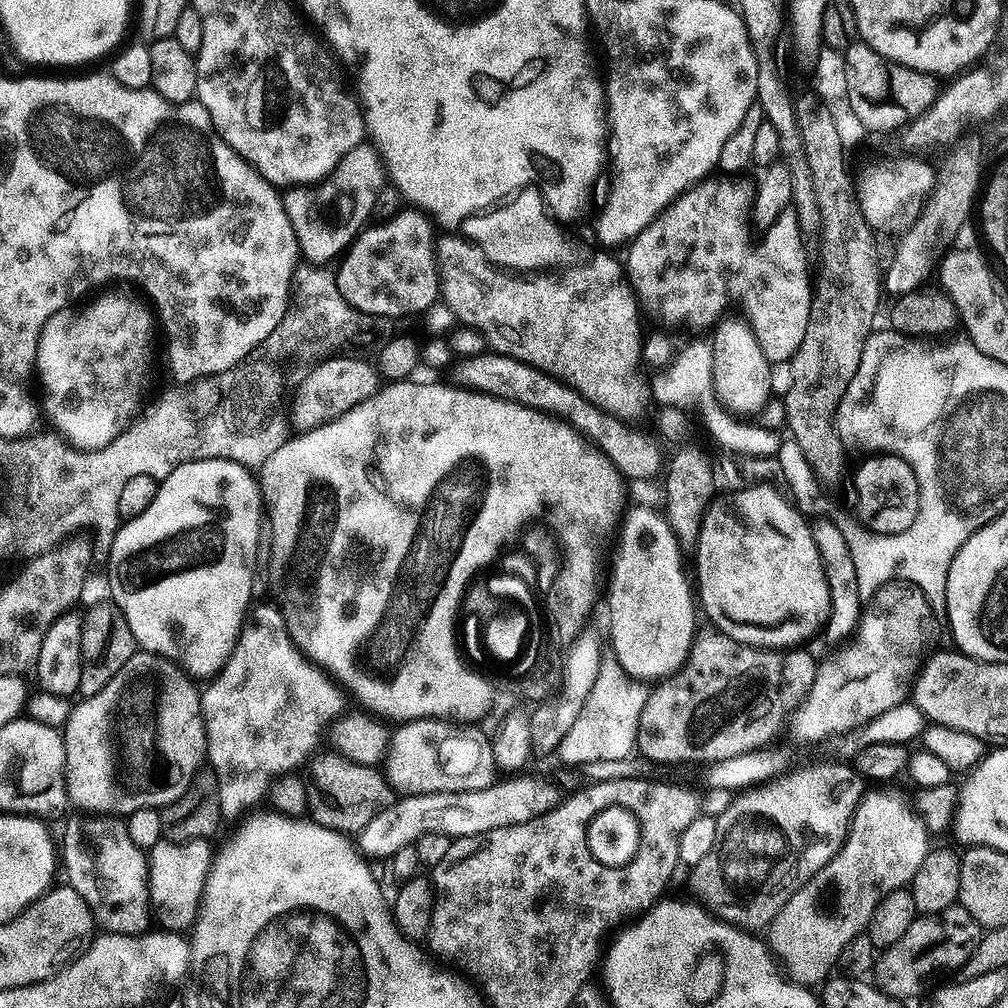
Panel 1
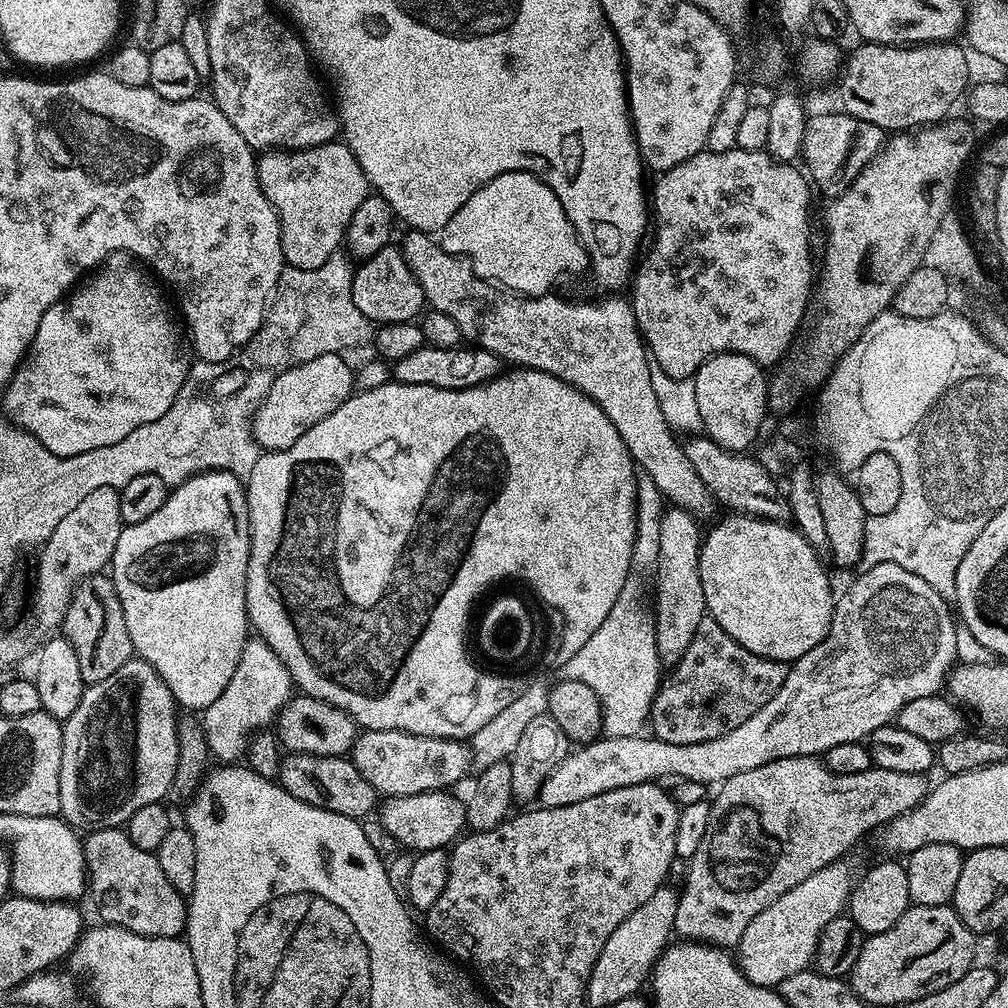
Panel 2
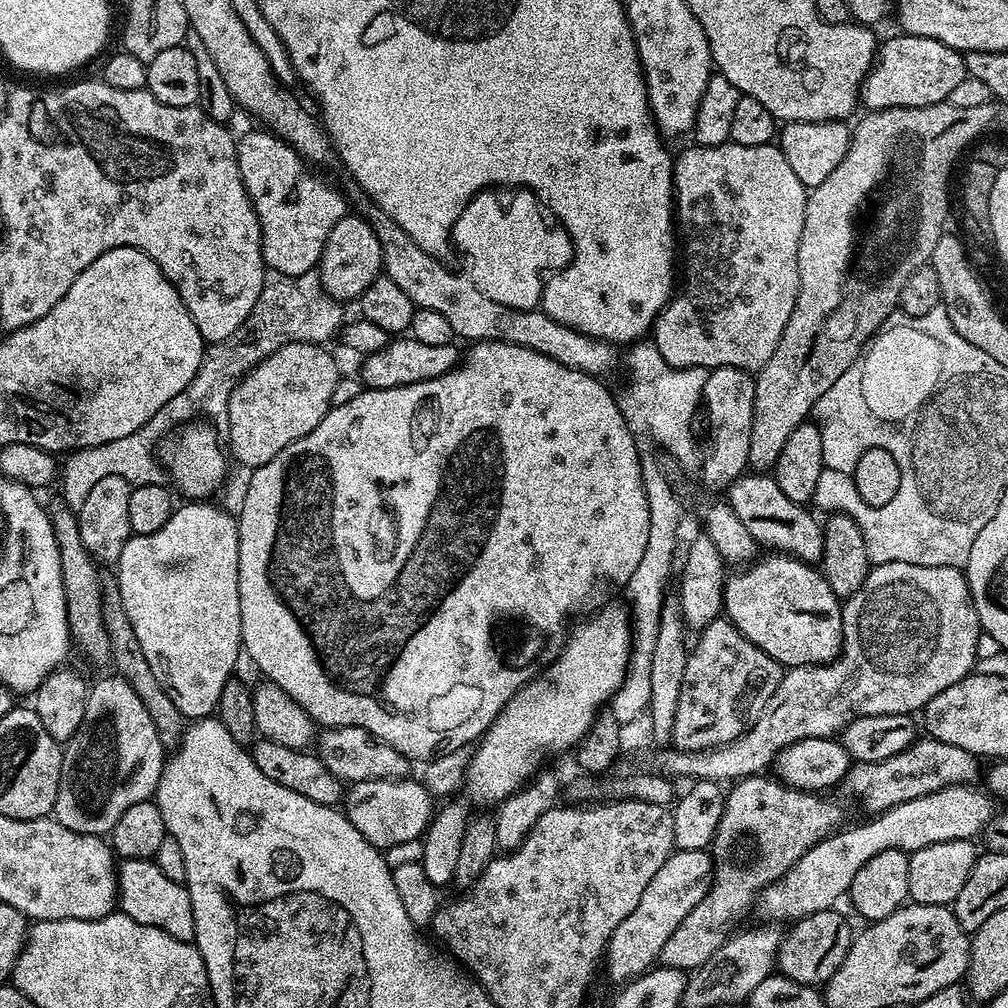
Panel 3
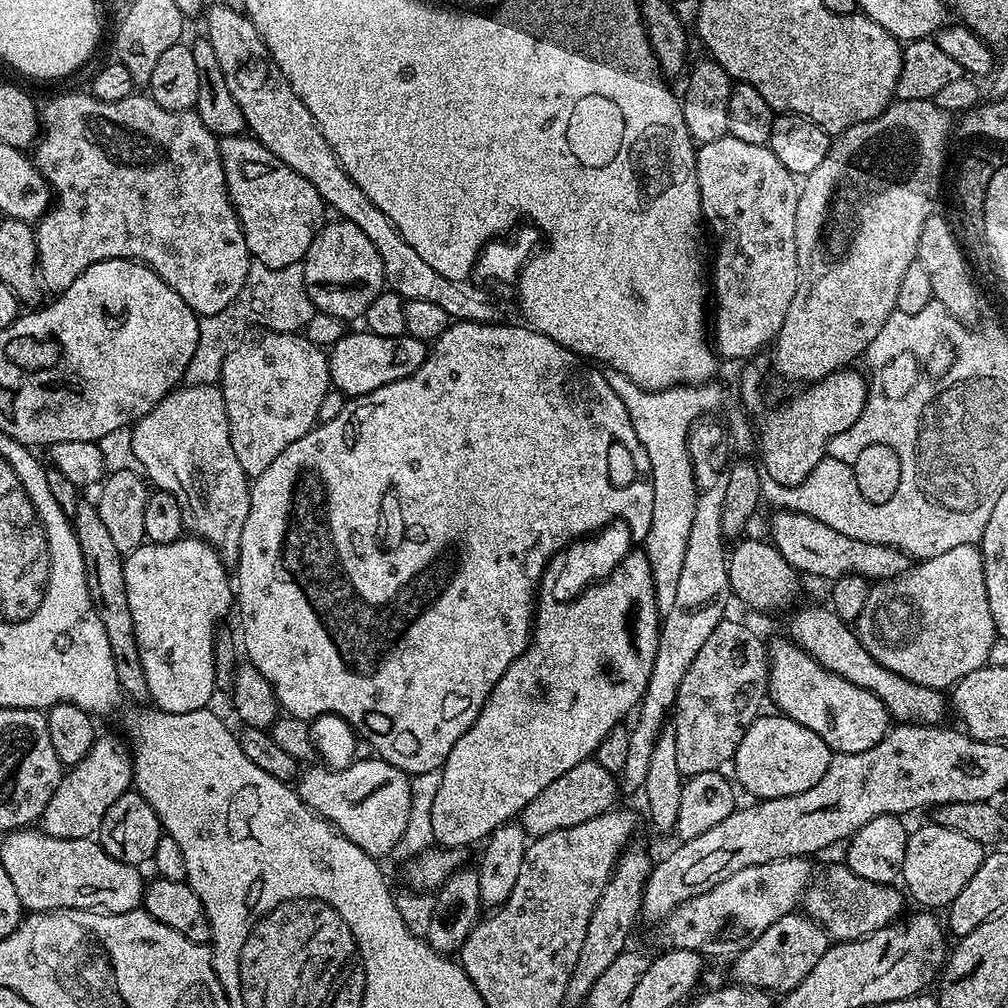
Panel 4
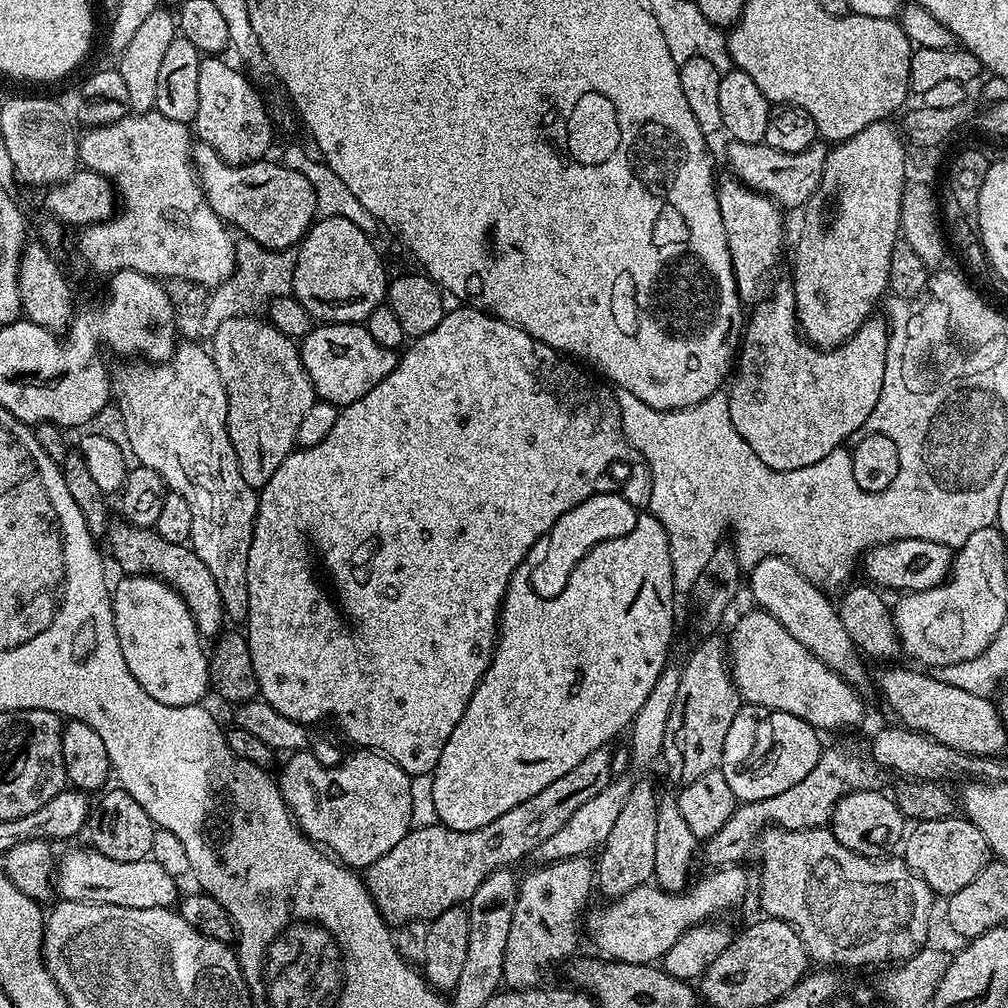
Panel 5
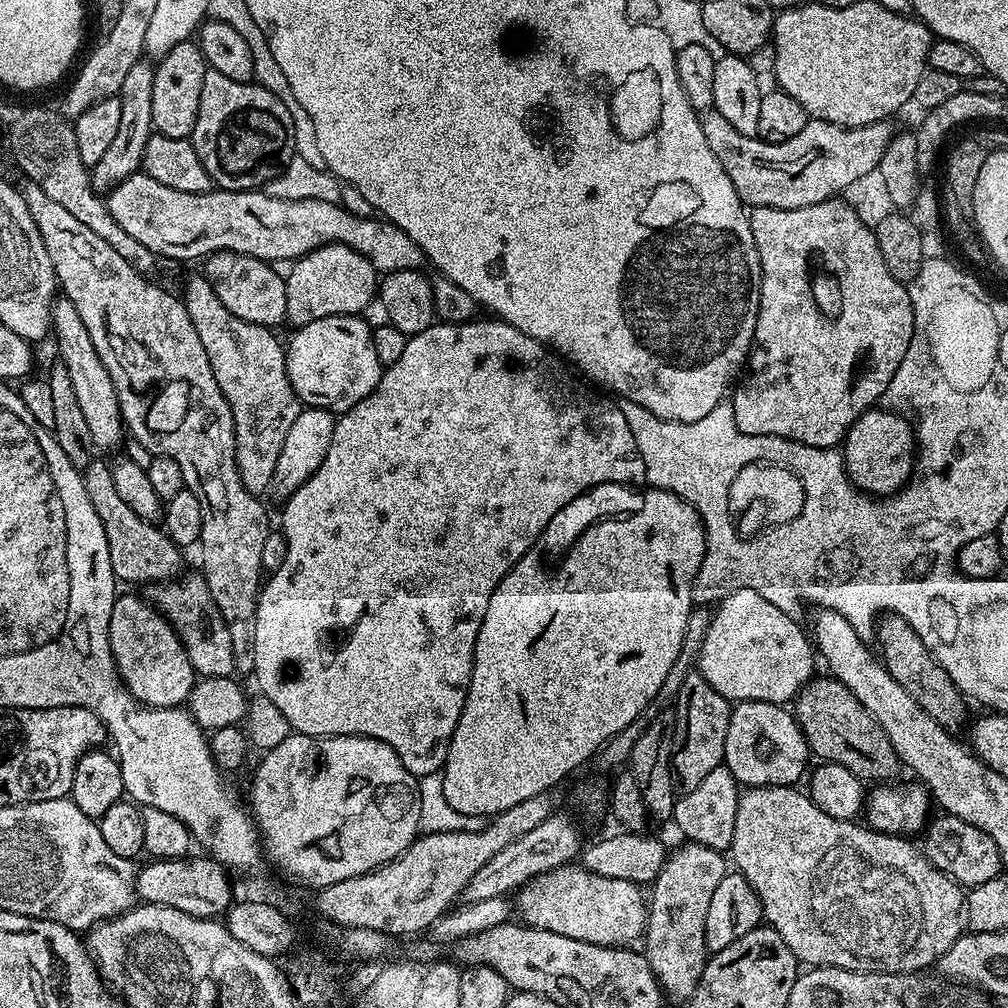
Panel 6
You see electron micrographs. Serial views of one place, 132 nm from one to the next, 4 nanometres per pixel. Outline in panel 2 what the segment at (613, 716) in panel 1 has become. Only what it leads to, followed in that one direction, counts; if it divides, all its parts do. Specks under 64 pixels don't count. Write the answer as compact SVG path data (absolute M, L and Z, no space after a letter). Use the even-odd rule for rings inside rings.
M636 578L626 581L610 614L606 614L606 622L602 622L602 626L598 626L598 630L590 634L586 646L582 646L582 650L578 650L578 654L574 654L574 658L563 665L568 667L568 672L572 672L572 678L584 676L584 683L597 695L603 712L604 736L635 736L643 729L640 728L643 724L645 727L652 710L652 700L662 683L662 661L656 645L656 622L653 613L649 609L647 612L640 601L640 584Z

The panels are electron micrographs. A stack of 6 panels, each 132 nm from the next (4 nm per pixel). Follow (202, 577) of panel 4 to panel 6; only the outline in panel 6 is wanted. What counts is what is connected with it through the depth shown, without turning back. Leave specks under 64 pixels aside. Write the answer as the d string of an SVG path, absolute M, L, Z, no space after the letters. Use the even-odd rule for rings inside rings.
M120 594L114 602L108 637L116 675L127 695L137 704L149 708L175 708L187 701L198 677L172 625L145 597L144 600L140 596Z

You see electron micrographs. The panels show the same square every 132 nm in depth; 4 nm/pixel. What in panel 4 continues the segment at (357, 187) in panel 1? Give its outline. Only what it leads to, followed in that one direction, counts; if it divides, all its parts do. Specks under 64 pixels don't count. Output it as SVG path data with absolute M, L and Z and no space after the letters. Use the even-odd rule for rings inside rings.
M251 135L222 136L219 141L228 199L236 207L249 257L271 268L301 263L326 220L326 205L318 190Z

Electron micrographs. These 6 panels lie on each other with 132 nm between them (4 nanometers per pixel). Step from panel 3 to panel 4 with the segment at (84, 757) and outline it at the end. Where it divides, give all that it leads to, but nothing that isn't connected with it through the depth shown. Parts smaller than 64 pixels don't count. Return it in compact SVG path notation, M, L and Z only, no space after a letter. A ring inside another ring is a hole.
M97 735L86 758L61 775L38 821L39 831L43 835L63 840L87 840L99 833L106 810L110 810L110 806L114 806L114 802L118 802L118 798L133 787L132 757L125 741L121 737L120 740L116 736Z

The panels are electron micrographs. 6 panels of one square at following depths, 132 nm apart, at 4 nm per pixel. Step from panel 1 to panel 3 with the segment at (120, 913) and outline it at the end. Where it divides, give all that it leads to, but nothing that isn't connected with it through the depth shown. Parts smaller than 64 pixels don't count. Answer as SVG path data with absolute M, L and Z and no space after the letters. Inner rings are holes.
M121 859L116 873L116 891L119 911L125 916L134 918L134 922L154 926L179 940L195 941L194 910L187 887L174 882L174 878L166 878L166 874L158 870L155 859Z

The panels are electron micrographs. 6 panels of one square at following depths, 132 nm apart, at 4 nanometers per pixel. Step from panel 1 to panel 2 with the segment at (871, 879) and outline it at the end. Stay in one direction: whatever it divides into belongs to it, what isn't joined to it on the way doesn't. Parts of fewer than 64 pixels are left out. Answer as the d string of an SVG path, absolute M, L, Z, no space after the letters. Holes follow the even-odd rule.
M844 862L828 864L810 874L798 886L786 890L778 902L766 906L742 934L738 945L738 963L744 976L763 988L775 989L790 974L805 971L815 961L816 947L822 930L847 909L848 899L854 889L854 876Z

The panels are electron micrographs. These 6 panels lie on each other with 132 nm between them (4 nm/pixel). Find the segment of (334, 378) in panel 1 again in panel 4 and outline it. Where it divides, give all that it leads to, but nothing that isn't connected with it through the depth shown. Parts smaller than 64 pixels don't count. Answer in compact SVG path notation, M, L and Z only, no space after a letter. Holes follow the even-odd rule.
M261 331L260 336L232 348L224 356L220 364L220 380L218 387L224 396L226 418L230 430L230 446L234 446L234 454L238 458L238 466L249 478L255 478L286 450L286 446L298 442L310 429L318 423L318 406L322 406L322 398L330 390L328 378L328 357L325 349L319 344L312 344L307 335L294 332Z

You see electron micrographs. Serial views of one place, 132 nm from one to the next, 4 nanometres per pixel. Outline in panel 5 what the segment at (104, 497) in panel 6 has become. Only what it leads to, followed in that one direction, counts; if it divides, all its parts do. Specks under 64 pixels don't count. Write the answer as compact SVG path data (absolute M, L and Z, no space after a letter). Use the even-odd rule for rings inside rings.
M123 518L113 519L109 523L106 543L121 573L129 576L154 576L175 588L186 602L194 618L194 626L205 641L215 641L225 631L226 617L222 594L218 594L218 582L214 582L214 574L206 570L206 562L202 562L202 558L198 558L198 554L188 544L166 542L166 538L159 536L155 530L139 528Z

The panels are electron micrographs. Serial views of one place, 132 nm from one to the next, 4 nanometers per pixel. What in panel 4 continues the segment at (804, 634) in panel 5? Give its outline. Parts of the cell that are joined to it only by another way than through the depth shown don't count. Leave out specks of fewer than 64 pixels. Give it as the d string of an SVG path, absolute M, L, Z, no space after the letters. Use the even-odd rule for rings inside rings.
M741 539L739 542L736 542L736 543L741 542L741 544L736 544L733 546L733 548L731 545L730 551L727 553L727 557L728 557L728 586L729 586L731 595L733 597L735 597L735 599L737 596L737 598L740 599L742 603L749 604L750 607L757 608L757 610L760 612L776 612L779 610L779 608L790 607L791 604L794 603L796 600L796 591L798 591L800 588L799 582L796 581L796 579L798 579L798 573L797 573L796 569L794 569L790 566L790 562L786 562L786 558L782 558L782 554L780 553L780 551L778 549L776 549L775 546L773 546L772 543L770 543L767 539L744 540L744 541L743 540L744 539Z

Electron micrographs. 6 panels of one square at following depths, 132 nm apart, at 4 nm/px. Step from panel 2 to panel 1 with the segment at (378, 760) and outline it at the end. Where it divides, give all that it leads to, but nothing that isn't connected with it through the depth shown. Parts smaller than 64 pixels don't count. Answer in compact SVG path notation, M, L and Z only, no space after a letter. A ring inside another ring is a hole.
M420 719L401 723L389 737L383 771L388 785L397 795L417 796L426 793L462 793L484 789L495 783L497 766L493 760L491 739L473 725L461 726L451 721Z

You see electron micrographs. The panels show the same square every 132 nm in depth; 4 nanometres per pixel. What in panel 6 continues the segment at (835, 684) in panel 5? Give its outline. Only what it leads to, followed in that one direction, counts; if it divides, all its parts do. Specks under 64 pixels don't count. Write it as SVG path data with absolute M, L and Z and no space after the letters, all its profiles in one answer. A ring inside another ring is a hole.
M738 588L725 596L704 631L695 671L729 702L761 700L784 706L795 701L796 693L814 676L814 644L809 633L803 632L785 609L766 602L754 590Z

